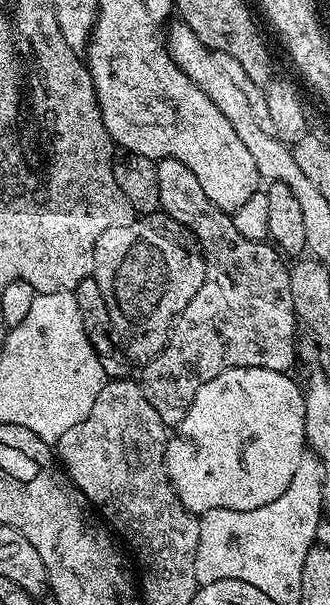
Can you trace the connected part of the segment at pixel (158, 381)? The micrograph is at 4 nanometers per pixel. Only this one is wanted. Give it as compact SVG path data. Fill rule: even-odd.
M162 158L157 162L157 168L160 213L187 227L197 238L201 246L201 255L205 257L203 288L195 292L195 300L187 304L185 311L174 322L168 344L151 361L144 363L142 370L145 371L139 375L143 396L147 396L151 408L159 412L159 420L163 420L166 428L176 428L183 416L187 416L187 408L191 408L195 392L199 392L199 388L203 388L207 380L231 368L254 366L274 370L280 374L292 371L293 361L299 358L299 343L295 340L299 323L293 310L290 267L287 262L285 266L286 259L282 251L268 241L256 242L242 236L239 228L235 228L232 213L211 204L211 199L207 197L207 192L203 192L195 172L191 172L191 168L183 164L183 160Z

